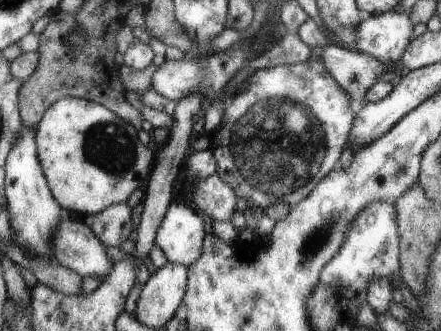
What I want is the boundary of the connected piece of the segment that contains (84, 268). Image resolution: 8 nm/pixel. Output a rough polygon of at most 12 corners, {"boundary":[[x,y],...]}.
{"boundary":[[81,218],[55,231],[54,257],[82,278],[101,280],[114,263]]}

